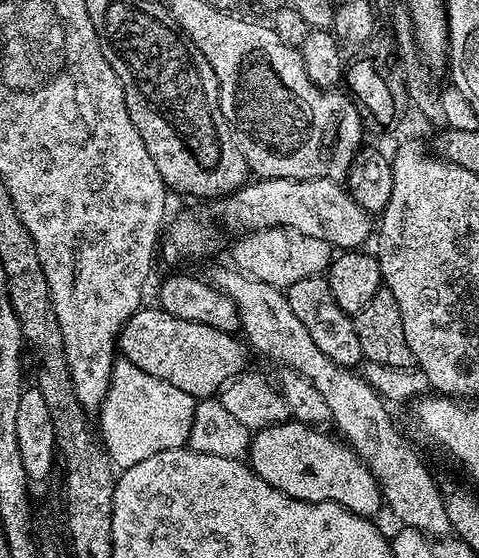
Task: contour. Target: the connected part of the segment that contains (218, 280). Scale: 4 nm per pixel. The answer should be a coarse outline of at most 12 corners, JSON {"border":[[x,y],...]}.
{"border":[[227,266],[249,347],[300,372],[399,525],[449,535],[440,492],[359,373],[318,349],[287,293]]}

